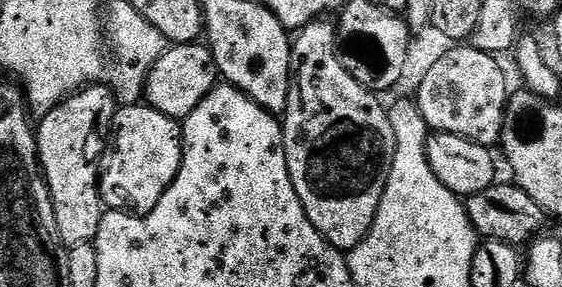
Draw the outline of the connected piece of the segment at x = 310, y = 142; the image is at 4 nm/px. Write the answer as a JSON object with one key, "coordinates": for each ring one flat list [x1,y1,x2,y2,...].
{"coordinates":[[319,19,311,25,305,25,302,29,297,30,290,46,290,64,293,66,290,78,290,94,282,121,282,134,284,135,284,147,286,148,290,178,296,187,296,195,300,195,304,211,310,222,316,227,316,231,320,231,320,235,332,248,349,251,356,248,366,238,372,223,376,219,376,211,380,207,380,199,386,190,388,175,392,171,392,159,396,155,396,131,390,122,389,112,386,112,377,103,376,93,371,93,369,89,366,89,360,83,356,83,356,79,352,79,352,75,348,75,344,63,338,57,338,31,333,20]]}

